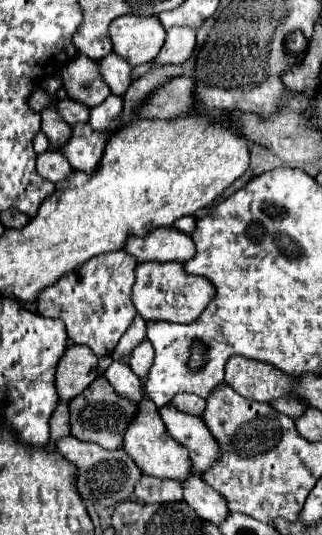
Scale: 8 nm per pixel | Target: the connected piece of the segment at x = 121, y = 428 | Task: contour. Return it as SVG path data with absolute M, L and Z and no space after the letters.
M99 376L97 380L93 380L93 384L83 394L75 396L69 402L71 434L79 440L95 442L95 444L103 446L105 450L119 450L119 448L123 448L125 426L133 422L137 408L139 408L139 404L133 404L131 400L117 396L117 392L113 392L113 386L109 384L109 380Z

